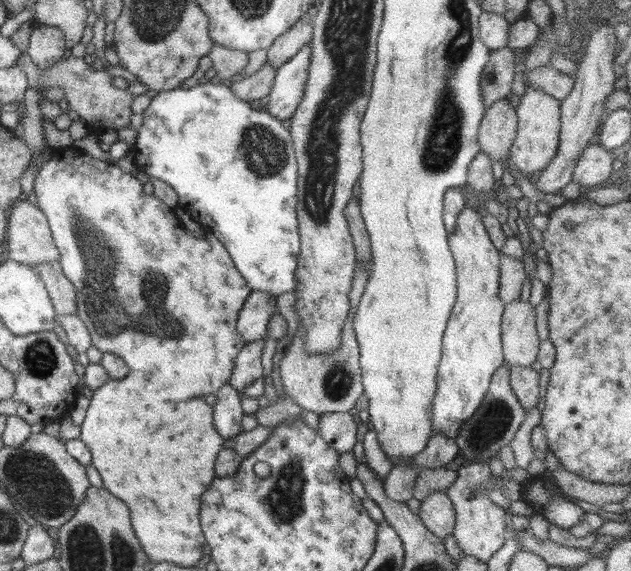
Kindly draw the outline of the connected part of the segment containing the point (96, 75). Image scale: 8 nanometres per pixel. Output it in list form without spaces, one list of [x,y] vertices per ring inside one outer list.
[[[27,52],[20,55],[17,65],[26,73],[29,86],[39,86],[43,90],[61,88],[69,108],[79,114],[80,120],[85,123],[88,130],[100,133],[107,129],[119,130],[129,127],[130,117],[133,115],[131,105],[135,96],[128,92],[126,86],[107,73],[107,70],[95,70],[83,60],[83,57],[72,55],[62,57],[49,69],[39,69]]]

